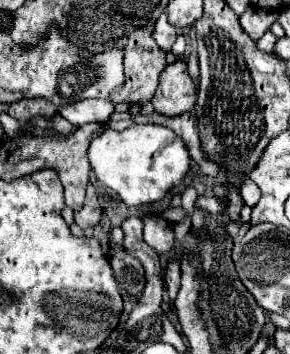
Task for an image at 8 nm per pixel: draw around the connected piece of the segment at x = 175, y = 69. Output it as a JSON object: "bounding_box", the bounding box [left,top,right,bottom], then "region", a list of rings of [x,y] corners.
{"bounding_box":[151,60,197,116],"region":[[[183,60],[167,64],[165,70],[161,72],[159,88],[151,100],[155,112],[165,116],[179,116],[183,112],[193,110],[195,100],[197,90],[187,72],[187,64]]]}

